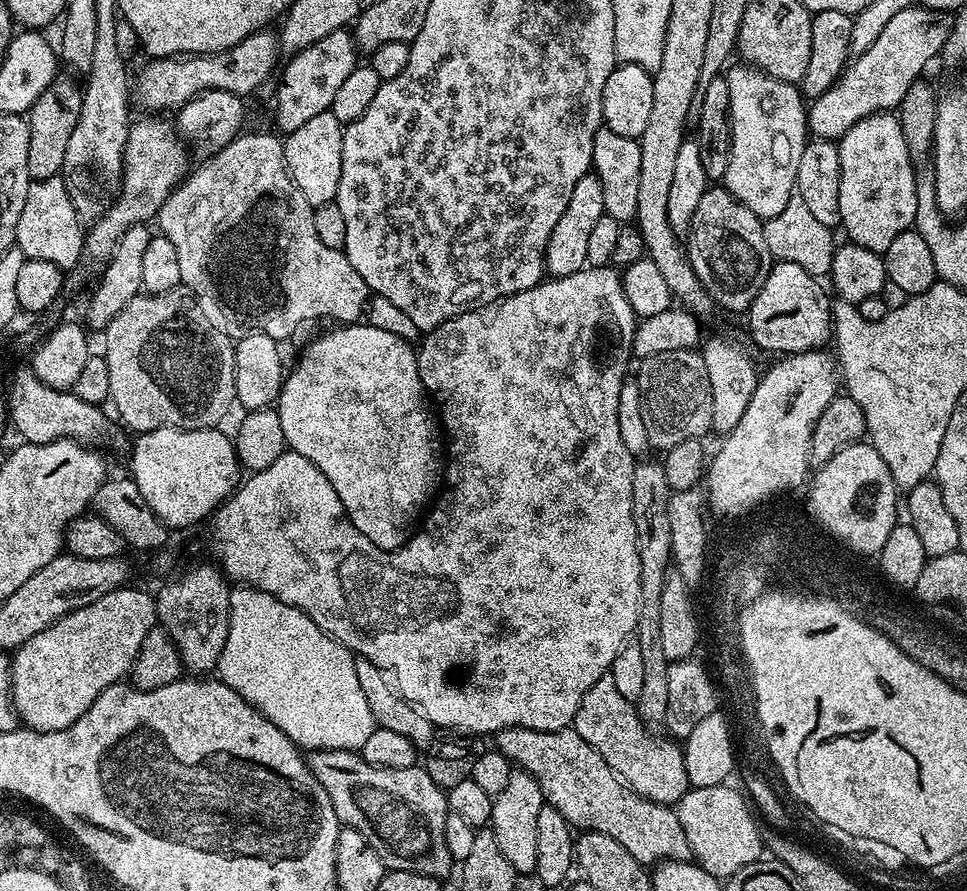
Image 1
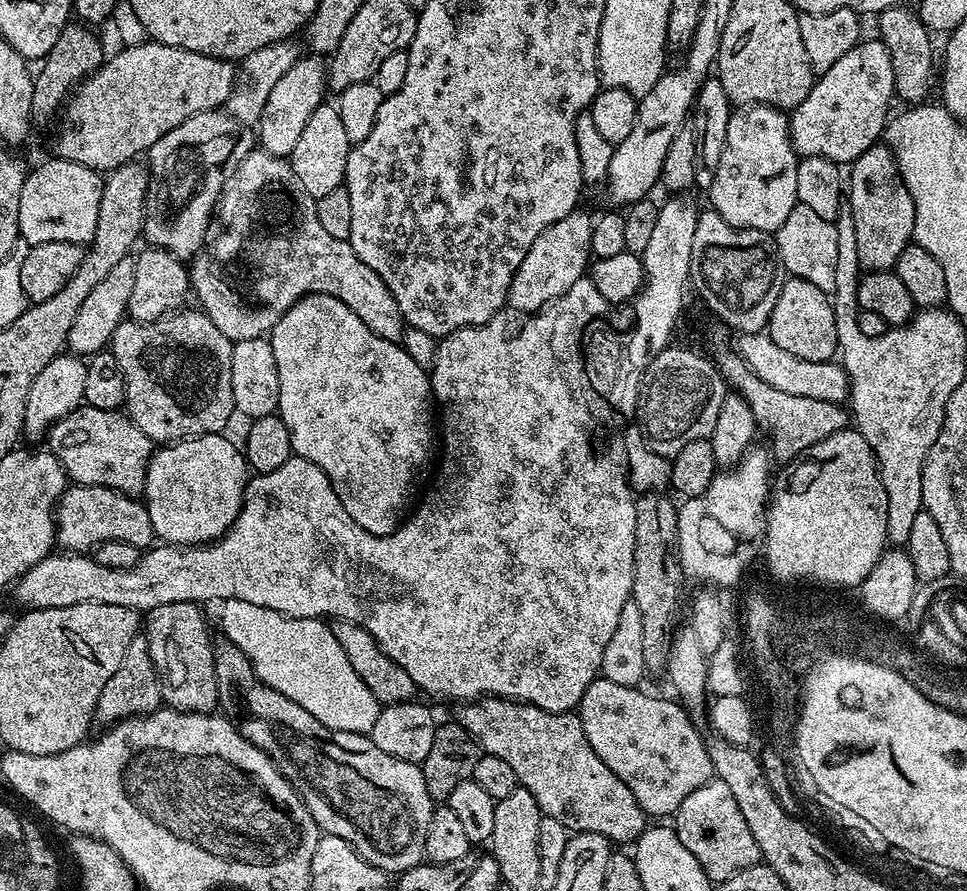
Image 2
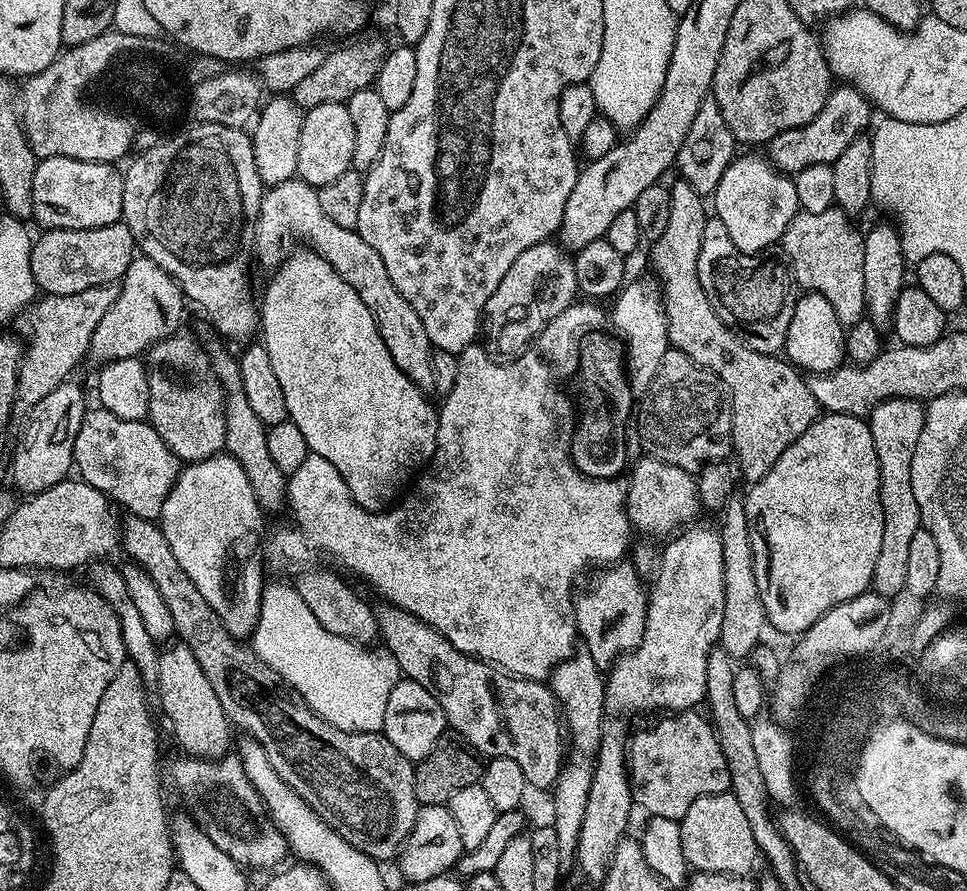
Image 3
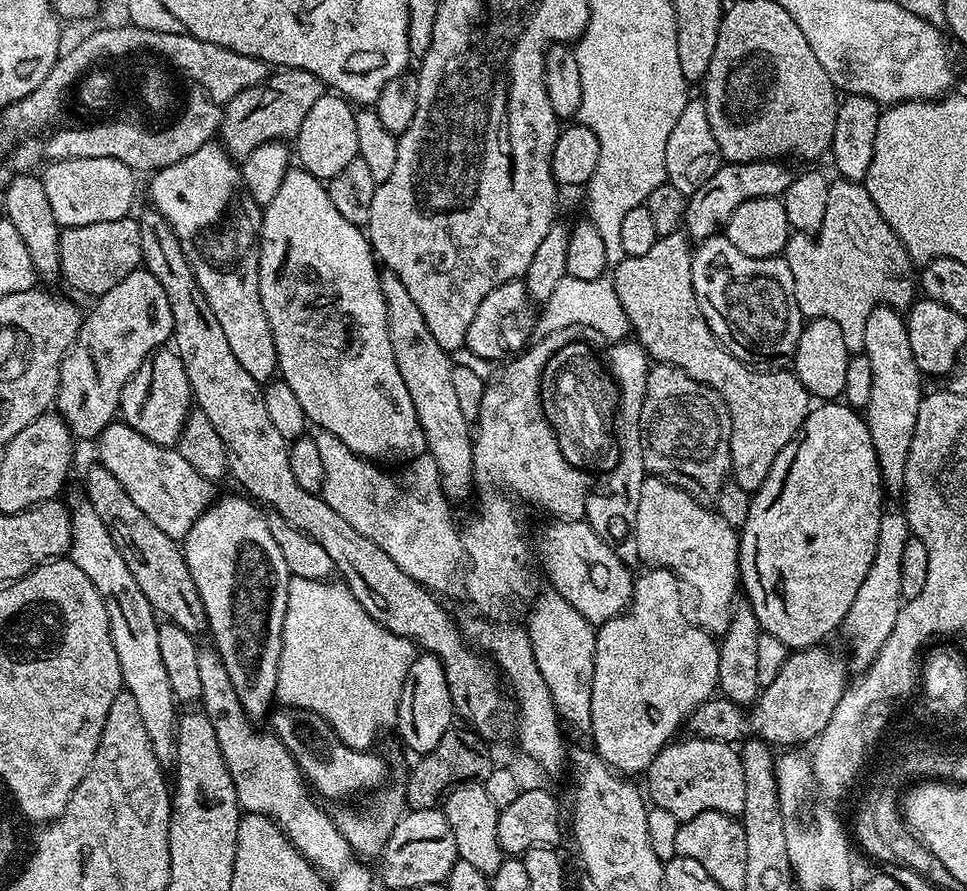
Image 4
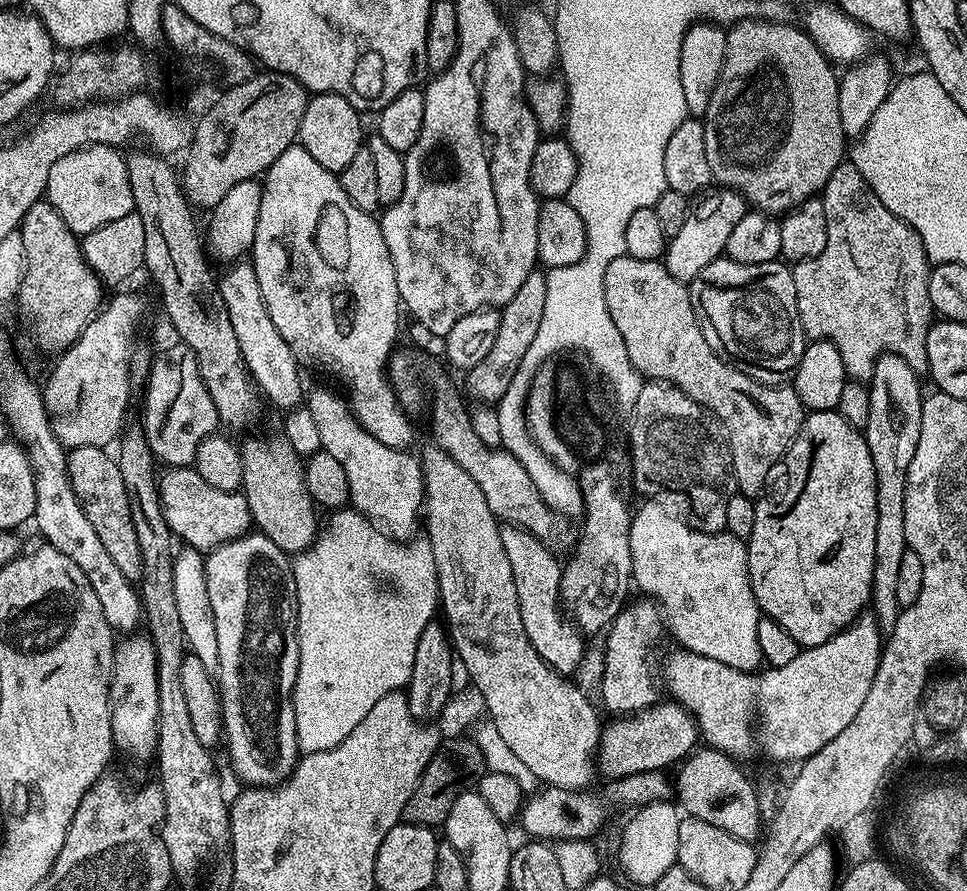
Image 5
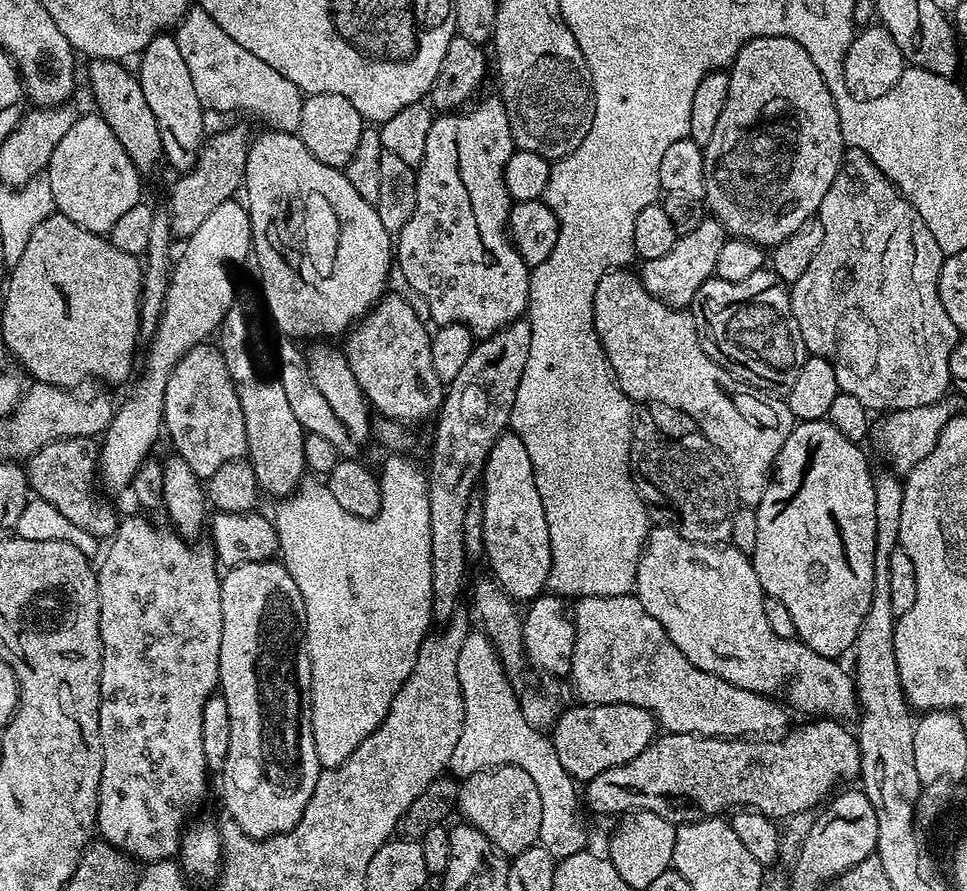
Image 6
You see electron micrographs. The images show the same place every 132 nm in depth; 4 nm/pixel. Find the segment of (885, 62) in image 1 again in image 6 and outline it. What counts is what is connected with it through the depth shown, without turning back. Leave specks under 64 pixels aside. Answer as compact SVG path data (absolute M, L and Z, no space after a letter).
M706 218L694 234L679 237L676 244L662 258L643 261L638 268L638 275L646 290L662 303L672 308L687 309L692 303L694 294L698 294L698 286L702 282L713 279L718 262L718 254L722 251L726 239L724 227L714 219Z

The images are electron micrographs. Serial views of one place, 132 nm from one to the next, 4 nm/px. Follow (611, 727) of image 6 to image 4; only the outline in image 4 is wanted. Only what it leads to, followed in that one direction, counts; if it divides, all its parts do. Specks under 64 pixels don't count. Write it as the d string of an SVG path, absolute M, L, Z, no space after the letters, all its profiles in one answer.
M813 646L793 651L782 666L778 678L774 678L774 682L767 684L761 691L749 712L725 698L702 701L686 720L689 733L703 740L740 742L751 732L771 746L804 746L800 744L806 743L807 740L815 741L824 731L826 722L830 722L838 702L844 697L846 687L844 672L840 669L835 654L824 647L828 646Z

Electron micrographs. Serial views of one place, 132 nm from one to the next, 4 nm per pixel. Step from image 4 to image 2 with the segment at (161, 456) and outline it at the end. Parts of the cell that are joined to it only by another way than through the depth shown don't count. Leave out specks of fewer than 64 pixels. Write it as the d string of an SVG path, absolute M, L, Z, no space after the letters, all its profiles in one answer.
M81 406L48 430L46 444L60 459L64 475L73 485L97 484L135 497L143 493L154 441L142 434L123 411Z

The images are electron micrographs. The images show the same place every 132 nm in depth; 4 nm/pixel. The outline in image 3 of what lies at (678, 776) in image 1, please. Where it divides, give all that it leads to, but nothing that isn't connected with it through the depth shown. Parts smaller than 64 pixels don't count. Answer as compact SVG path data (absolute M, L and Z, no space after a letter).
M689 710L686 712L677 712L675 714L665 715L657 722L653 728L648 728L645 732L640 732L636 737L633 738L632 744L627 745L626 748L626 759L628 761L628 781L632 783L632 799L637 809L645 808L647 815L657 816L658 818L670 818L676 821L680 821L681 818L686 814L686 810L690 810L690 806L694 806L694 802L698 798L703 796L709 796L710 794L718 794L719 792L729 791L731 786L730 770L727 768L726 758L723 756L722 746L719 745L719 740L716 737L716 732L712 727L709 717L702 714L699 716L699 711Z

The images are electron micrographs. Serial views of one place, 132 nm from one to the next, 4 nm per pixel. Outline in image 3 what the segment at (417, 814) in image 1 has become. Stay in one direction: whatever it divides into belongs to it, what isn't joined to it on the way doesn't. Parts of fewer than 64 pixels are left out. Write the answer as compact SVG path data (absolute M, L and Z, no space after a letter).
M125 515L119 543L122 548L124 544L124 552L128 555L125 557L131 563L142 566L142 570L150 574L154 586L158 586L158 594L162 594L166 606L170 606L179 643L186 645L190 654L198 658L198 666L202 666L210 686L214 686L214 694L218 694L218 702L222 702L222 710L226 710L229 721L263 746L266 758L270 758L270 766L278 770L278 778L282 778L290 790L300 795L333 830L342 834L346 842L362 850L370 859L377 862L385 862L391 856L393 859L403 848L404 840L416 821L418 805L414 794L416 769L413 761L407 760L398 746L394 746L380 732L347 732L326 722L275 670L266 666L266 662L262 662L247 643L232 636L230 630L222 626L210 602L202 598L198 586L190 582L186 570L178 566L178 558L174 558L174 550L170 550L159 523L140 516Z

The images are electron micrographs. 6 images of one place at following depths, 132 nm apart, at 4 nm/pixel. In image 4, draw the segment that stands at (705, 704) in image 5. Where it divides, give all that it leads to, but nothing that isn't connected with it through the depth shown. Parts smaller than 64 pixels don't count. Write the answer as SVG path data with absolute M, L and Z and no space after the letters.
M888 510L880 517L878 546L874 562L870 562L870 574L866 574L866 582L862 582L862 587L858 589L854 606L850 606L842 625L842 632L852 639L852 668L856 674L863 674L872 665L882 646L886 646L886 638L890 638L894 622L898 622L900 606L904 600L900 573L902 550L906 547L909 535L908 518L903 511Z

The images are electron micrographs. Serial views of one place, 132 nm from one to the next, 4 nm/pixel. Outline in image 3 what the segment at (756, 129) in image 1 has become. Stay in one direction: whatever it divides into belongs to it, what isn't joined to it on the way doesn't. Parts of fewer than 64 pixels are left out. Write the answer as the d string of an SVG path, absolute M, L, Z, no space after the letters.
M737 155L726 170L726 174L722 174L722 182L718 182L714 193L715 219L720 220L722 226L726 226L726 234L730 234L730 242L734 242L738 250L753 254L760 254L771 249L768 248L771 244L779 245L784 239L786 226L790 226L796 213L801 211L795 179L777 170L775 164L769 162L763 155L760 156Z

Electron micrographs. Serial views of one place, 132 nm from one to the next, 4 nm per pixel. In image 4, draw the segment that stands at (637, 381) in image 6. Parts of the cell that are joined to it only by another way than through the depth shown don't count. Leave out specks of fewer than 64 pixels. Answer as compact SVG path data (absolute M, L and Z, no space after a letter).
M683 231L675 232L669 236L661 236L654 242L654 246L650 246L650 251L641 256L625 256L623 260L615 265L616 273L610 276L612 284L616 288L618 302L622 304L622 310L628 319L629 329L634 333L635 339L640 341L643 348L648 351L649 357L653 361L662 364L673 364L676 368L680 368L686 374L690 374L690 378L694 378L698 382L702 382L706 386L710 386L719 394L726 402L728 413L730 414L730 422L732 429L730 430L730 458L732 459L731 479L735 480L738 486L742 486L742 490L746 490L749 494L759 490L762 482L766 482L766 474L770 474L770 466L774 466L774 458L778 458L778 454L782 454L782 450L786 446L786 442L790 442L790 438L794 438L794 434L802 426L802 422L808 417L810 411L810 397L808 391L802 386L802 382L796 377L795 371L788 372L768 372L772 370L761 370L759 367L744 364L738 358L734 358L734 354L730 354L718 342L718 338L710 330L710 326L706 322L706 318L702 318L702 310L698 306L698 298L694 294L694 282L692 281L692 254L694 248L690 243L689 237Z

